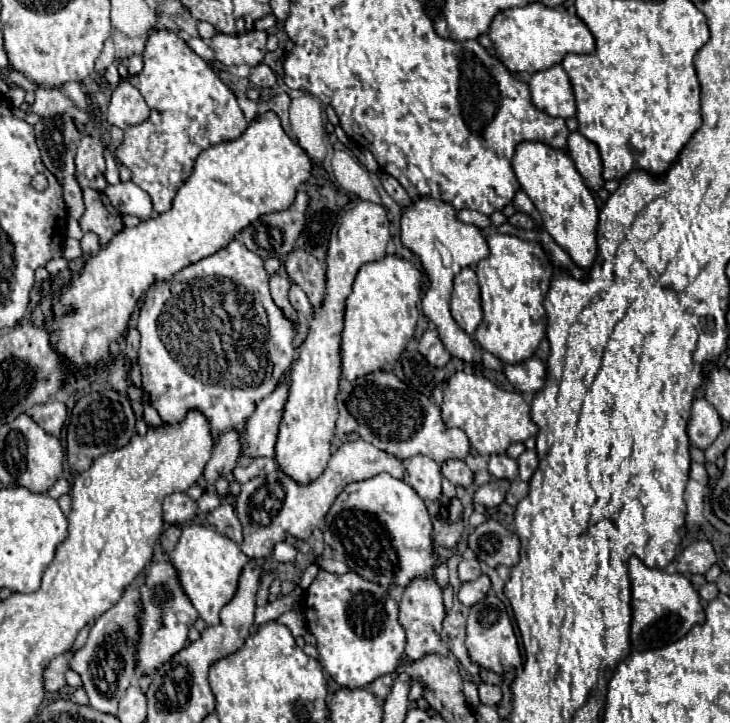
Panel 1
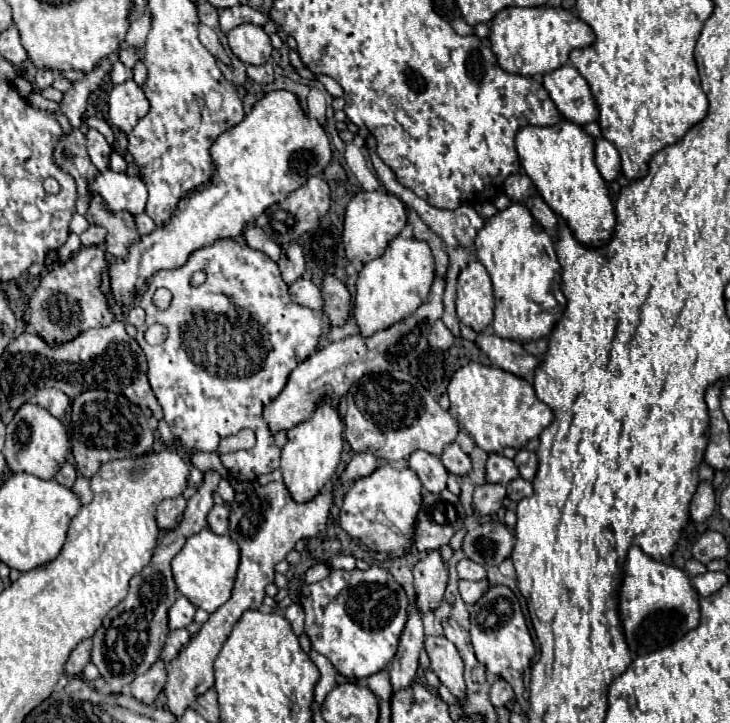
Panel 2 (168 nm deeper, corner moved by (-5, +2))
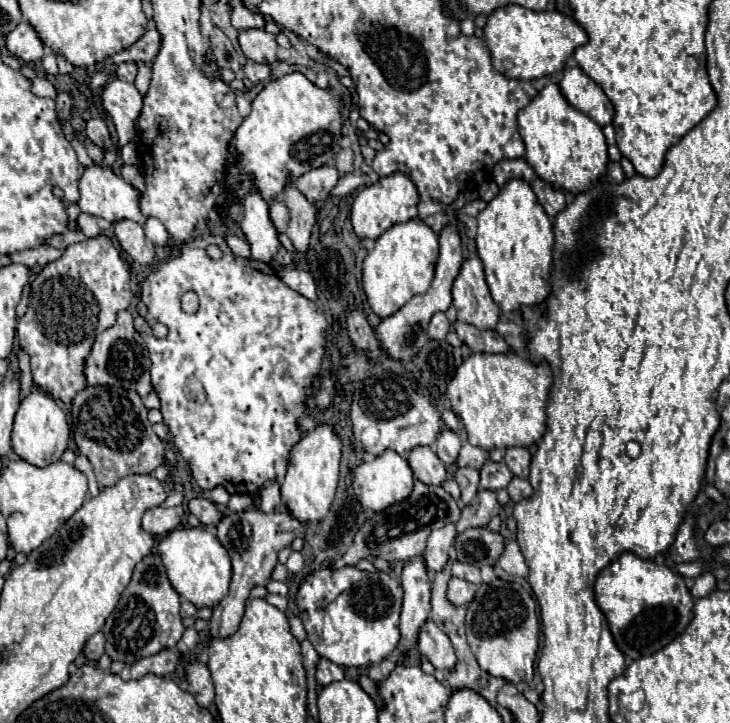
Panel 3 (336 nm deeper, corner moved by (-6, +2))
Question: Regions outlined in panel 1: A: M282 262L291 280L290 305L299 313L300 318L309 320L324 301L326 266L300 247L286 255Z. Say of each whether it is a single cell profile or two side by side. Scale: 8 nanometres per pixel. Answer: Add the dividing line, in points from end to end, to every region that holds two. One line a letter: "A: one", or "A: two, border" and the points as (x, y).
A: two, border (291, 283), (295, 283), (303, 291), (315, 309)

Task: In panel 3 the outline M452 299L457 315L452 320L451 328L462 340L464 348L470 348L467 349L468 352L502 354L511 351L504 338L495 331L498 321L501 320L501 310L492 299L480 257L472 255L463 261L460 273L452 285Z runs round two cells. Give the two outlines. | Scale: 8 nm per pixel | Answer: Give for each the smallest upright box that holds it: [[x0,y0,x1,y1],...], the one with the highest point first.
[[452,255,501,330],[451,318,511,354]]

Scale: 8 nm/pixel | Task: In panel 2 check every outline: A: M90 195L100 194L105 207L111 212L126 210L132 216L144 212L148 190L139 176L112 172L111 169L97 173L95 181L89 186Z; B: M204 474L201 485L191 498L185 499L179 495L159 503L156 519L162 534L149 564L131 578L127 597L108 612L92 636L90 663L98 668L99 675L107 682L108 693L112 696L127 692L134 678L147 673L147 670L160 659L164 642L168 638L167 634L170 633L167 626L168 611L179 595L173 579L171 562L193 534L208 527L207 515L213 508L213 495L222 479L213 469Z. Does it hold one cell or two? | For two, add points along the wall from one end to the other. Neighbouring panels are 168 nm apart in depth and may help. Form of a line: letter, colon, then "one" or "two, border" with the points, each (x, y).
A: one
B: two, border (188, 499), (177, 524), (162, 532)

